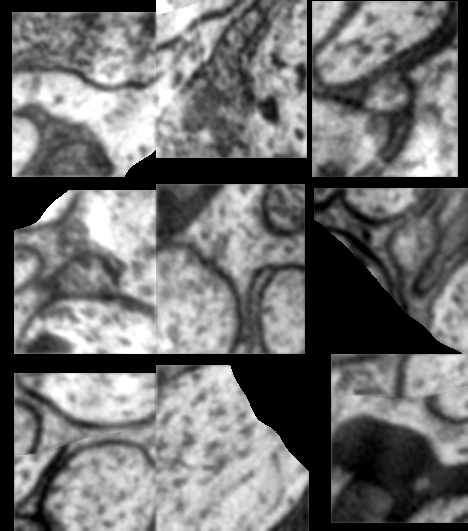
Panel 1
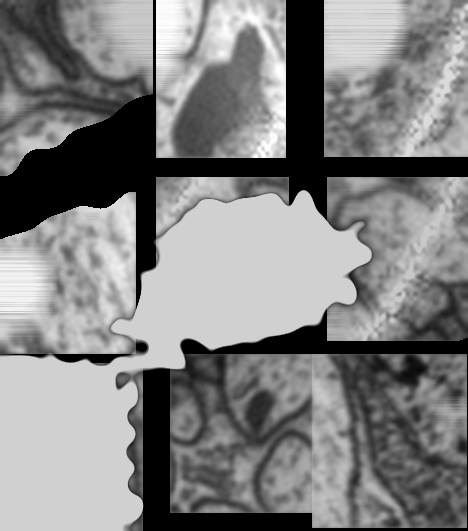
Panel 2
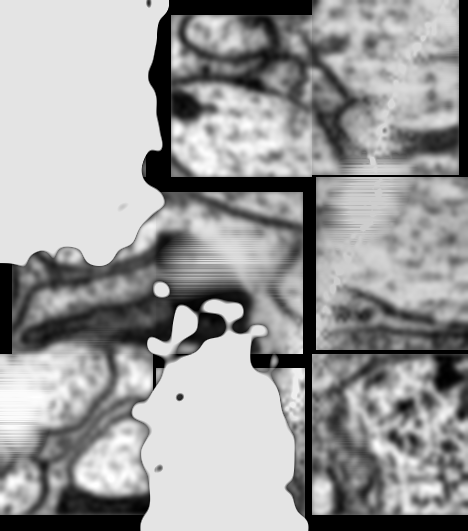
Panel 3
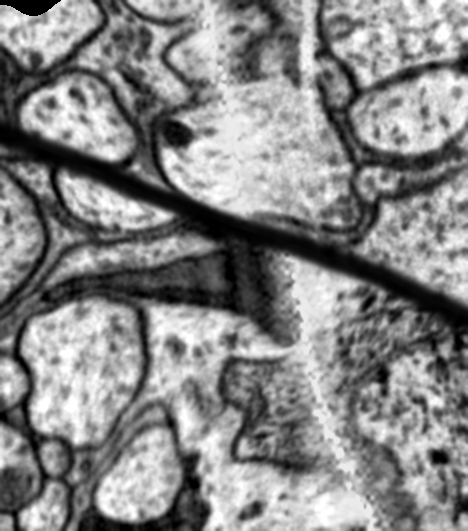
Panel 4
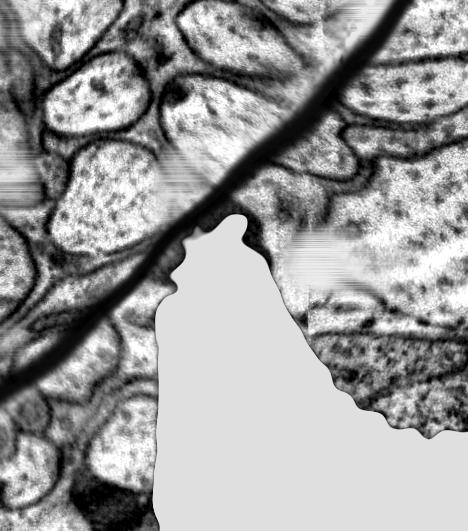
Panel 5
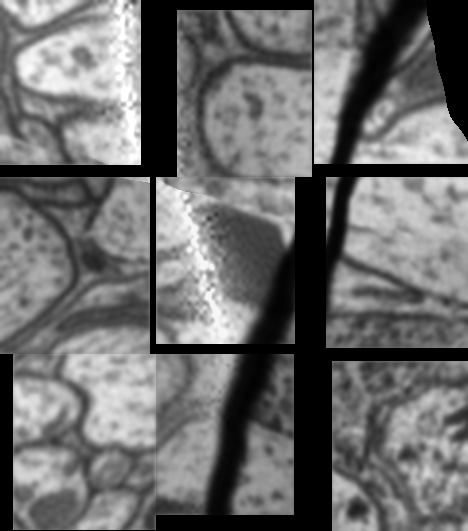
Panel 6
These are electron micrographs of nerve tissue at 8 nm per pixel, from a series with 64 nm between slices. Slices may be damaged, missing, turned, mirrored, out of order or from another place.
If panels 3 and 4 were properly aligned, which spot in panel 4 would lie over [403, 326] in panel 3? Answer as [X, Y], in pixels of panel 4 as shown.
[399, 306]

